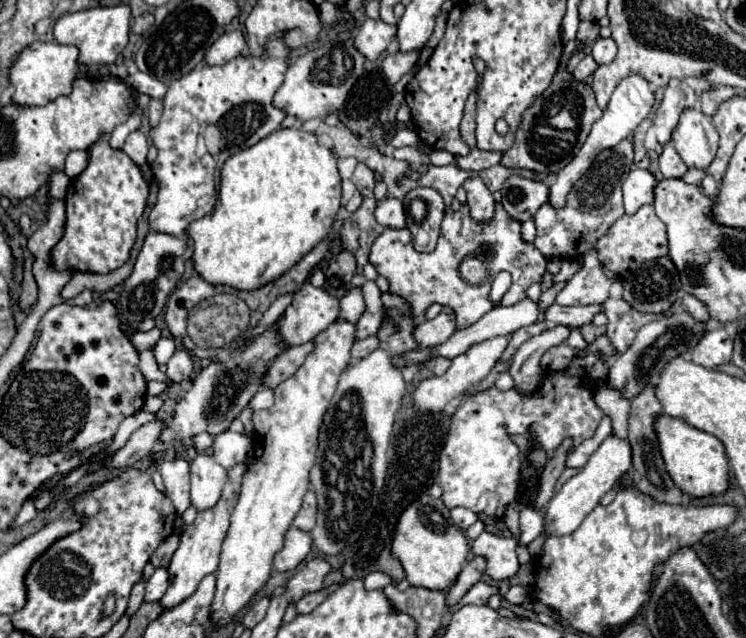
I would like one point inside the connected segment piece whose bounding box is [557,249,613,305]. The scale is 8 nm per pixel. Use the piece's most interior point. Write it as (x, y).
(589, 286)

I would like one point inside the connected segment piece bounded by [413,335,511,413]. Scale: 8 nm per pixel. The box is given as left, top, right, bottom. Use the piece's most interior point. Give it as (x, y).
(469, 368)

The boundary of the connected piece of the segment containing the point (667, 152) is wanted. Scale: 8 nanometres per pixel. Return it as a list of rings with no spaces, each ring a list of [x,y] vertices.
[[[671,143],[663,145],[663,153],[659,155],[659,167],[663,177],[683,177],[687,173],[687,165],[681,161]]]

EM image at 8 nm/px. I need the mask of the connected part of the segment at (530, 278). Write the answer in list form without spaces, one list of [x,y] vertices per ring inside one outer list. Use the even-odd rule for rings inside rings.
[[[501,203],[495,205],[495,215],[489,223],[479,223],[469,215],[469,207],[463,205],[459,211],[447,211],[441,223],[441,235],[437,241],[435,251],[431,253],[419,253],[411,245],[411,233],[407,227],[403,229],[385,229],[373,243],[369,263],[377,269],[379,275],[383,275],[389,285],[391,293],[397,293],[405,297],[411,303],[411,313],[415,319],[423,319],[425,309],[431,303],[447,305],[457,315],[457,329],[465,329],[479,321],[485,313],[489,313],[495,305],[507,307],[515,305],[521,299],[525,299],[525,291],[531,283],[539,283],[545,273],[547,259],[537,251],[533,243],[523,241],[521,237],[521,223],[507,215],[507,211],[501,207]],[[481,247],[491,247],[491,279],[499,271],[509,271],[513,277],[511,289],[503,295],[499,303],[493,303],[489,297],[491,281],[485,281],[483,285],[469,285],[459,277],[459,263],[467,255],[475,255]]]

